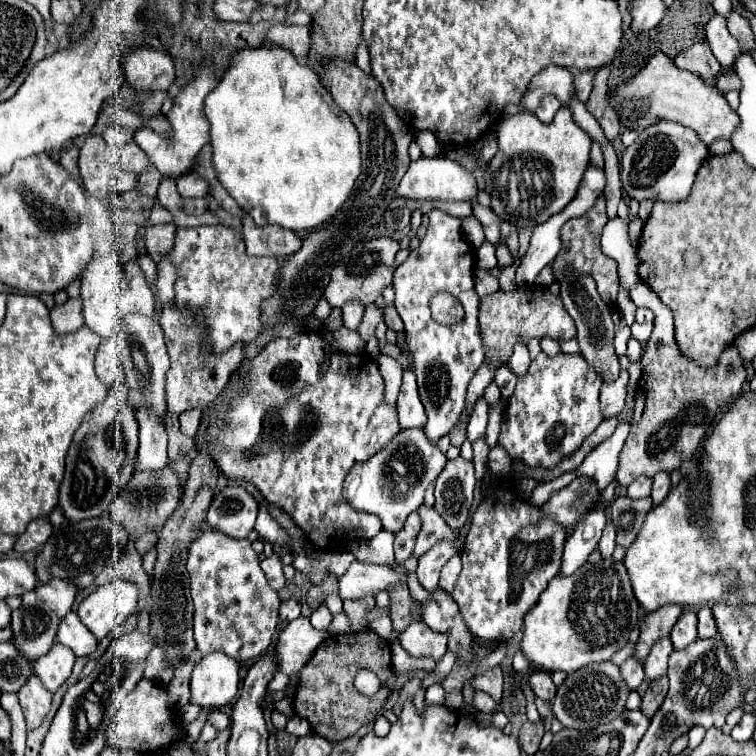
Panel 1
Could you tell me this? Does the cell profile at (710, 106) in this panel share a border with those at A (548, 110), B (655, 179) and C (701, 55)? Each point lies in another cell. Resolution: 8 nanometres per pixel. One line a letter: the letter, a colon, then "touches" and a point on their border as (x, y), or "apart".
A: apart
B: touches (679, 124)
C: touches (691, 72)

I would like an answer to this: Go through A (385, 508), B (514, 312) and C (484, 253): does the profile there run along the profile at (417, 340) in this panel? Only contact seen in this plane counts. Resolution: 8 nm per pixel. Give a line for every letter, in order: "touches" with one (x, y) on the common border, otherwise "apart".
A: touches (427, 437)
B: touches (480, 331)
C: touches (474, 258)

